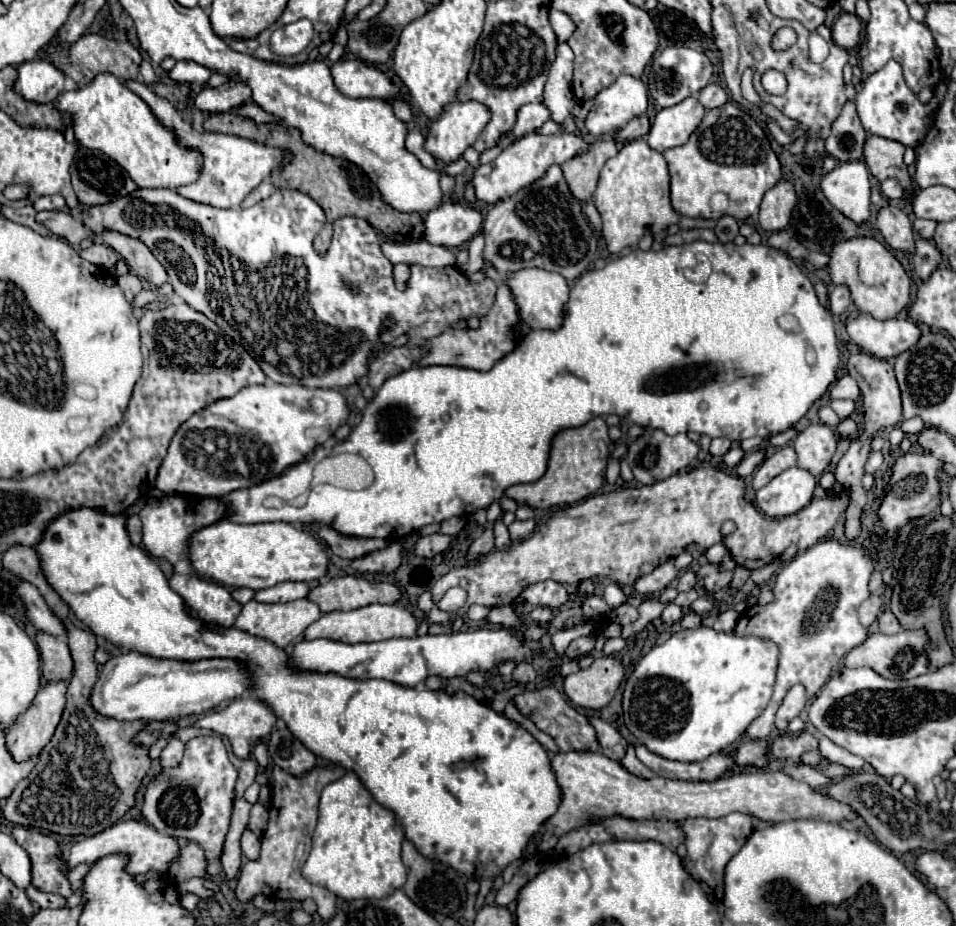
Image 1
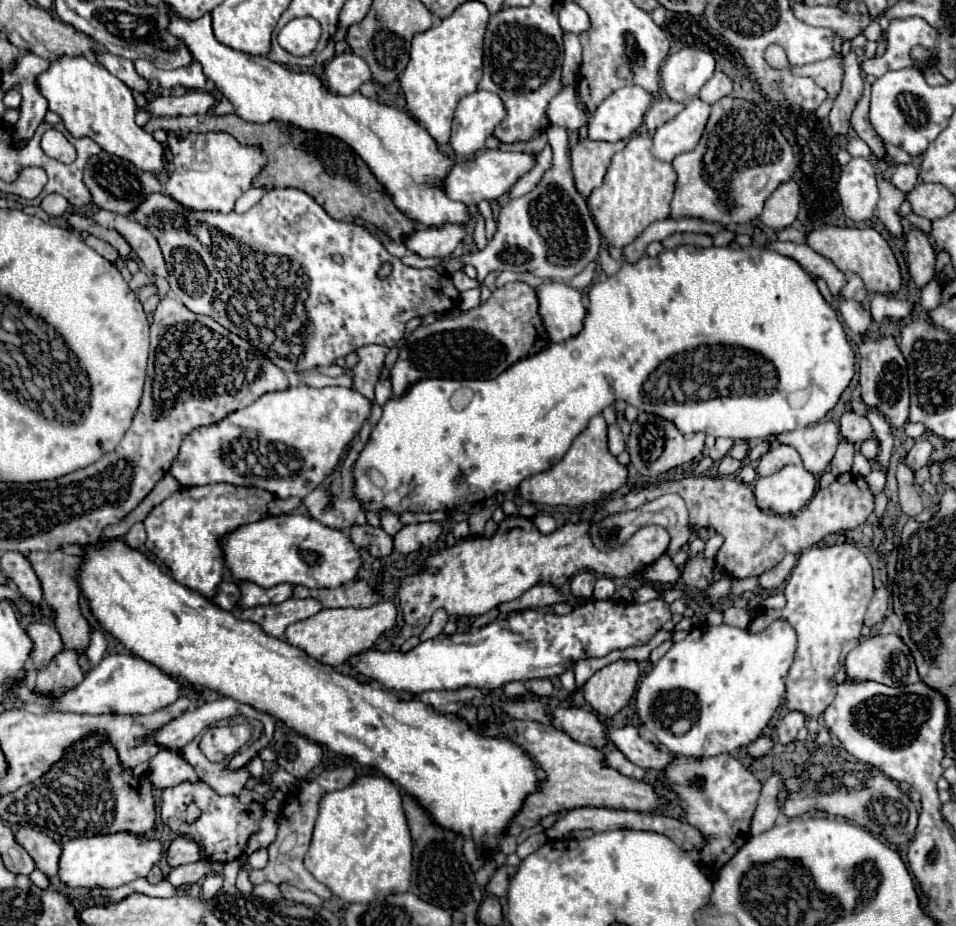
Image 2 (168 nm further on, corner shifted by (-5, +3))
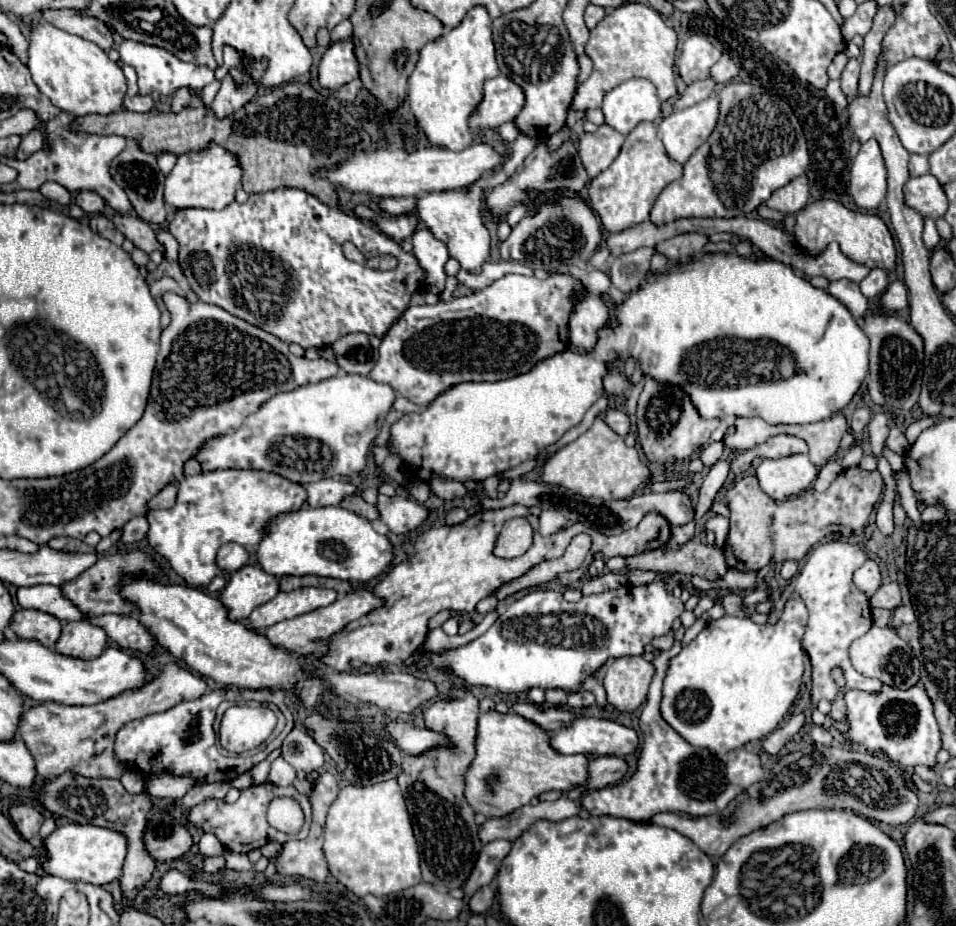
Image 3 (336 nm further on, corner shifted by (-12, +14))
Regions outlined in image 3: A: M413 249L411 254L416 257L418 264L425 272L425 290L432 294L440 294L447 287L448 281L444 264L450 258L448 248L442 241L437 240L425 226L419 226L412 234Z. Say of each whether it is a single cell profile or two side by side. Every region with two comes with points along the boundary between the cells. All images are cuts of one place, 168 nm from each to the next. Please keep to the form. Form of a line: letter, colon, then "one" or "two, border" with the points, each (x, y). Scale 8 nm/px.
A: one

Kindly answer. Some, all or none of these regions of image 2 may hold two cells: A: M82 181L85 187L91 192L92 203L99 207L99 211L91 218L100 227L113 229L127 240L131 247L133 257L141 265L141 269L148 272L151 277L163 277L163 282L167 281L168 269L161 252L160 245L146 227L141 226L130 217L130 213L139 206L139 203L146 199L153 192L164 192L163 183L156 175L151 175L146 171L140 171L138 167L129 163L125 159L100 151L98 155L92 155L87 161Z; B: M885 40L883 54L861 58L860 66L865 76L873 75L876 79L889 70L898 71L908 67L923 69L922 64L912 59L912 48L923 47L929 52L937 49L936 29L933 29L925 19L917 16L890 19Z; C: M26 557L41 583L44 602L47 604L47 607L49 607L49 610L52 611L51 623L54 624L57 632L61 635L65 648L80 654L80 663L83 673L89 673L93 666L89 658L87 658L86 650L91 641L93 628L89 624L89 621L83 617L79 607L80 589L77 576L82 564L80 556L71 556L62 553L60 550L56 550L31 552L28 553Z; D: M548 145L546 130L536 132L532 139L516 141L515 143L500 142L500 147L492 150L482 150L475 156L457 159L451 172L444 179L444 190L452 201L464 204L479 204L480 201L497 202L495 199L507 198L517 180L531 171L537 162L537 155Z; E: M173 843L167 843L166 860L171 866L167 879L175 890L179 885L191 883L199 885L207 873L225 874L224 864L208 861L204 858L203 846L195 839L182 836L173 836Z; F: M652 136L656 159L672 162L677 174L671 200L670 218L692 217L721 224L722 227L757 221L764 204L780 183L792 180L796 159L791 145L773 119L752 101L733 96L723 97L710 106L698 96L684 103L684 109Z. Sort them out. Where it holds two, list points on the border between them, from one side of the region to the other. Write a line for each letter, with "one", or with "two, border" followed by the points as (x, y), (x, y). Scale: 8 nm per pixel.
A: two, border (100, 210), (102, 208), (129, 216)
B: one
C: one
D: two, border (498, 148), (503, 150), (520, 149), (537, 153)
E: two, border (203, 858), (187, 863), (171, 868)
F: two, border (711, 106), (709, 118), (696, 144), (691, 150), (678, 154), (672, 162)

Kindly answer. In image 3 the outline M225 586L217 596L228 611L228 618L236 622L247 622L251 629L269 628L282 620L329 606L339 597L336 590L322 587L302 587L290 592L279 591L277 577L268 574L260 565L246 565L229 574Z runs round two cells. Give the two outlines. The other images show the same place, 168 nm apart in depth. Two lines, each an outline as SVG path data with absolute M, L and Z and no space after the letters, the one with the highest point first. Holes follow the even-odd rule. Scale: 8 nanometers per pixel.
M246 565L229 574L226 587L217 596L228 611L228 618L247 622L250 613L278 594L277 577L260 565Z
M302 587L290 592L278 591L272 600L250 613L247 624L251 629L269 628L282 620L329 606L338 597L336 590L322 587Z

